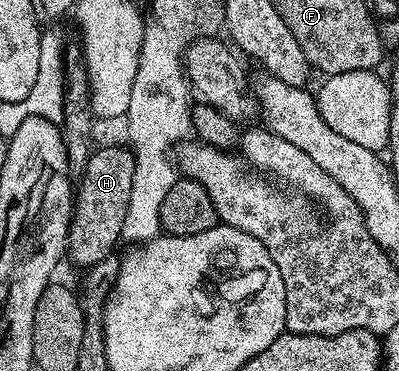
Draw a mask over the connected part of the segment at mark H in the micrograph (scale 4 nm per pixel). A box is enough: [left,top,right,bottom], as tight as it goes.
[66,145,135,271]

